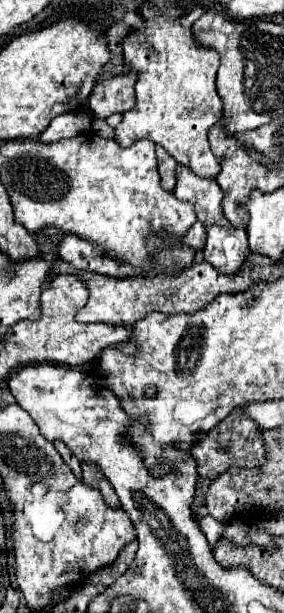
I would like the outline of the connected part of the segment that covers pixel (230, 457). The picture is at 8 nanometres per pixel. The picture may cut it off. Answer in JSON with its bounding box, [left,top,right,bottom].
[190,407,266,479]

